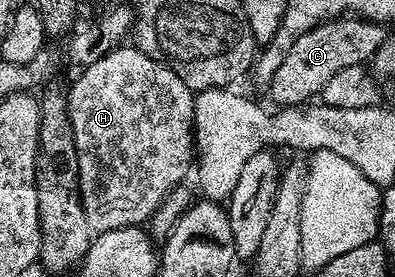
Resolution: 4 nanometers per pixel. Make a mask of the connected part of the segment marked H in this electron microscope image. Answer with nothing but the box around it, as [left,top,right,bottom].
[67,46,195,233]

